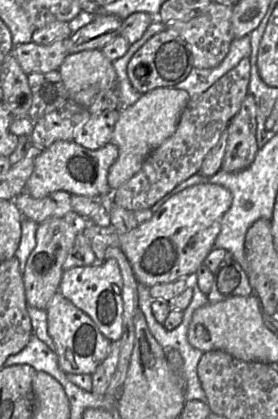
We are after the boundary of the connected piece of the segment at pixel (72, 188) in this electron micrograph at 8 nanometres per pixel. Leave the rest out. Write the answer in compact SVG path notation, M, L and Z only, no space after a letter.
M73 140L56 141L48 148L43 149L41 154L35 159L33 171L25 185L25 191L35 199L43 198L55 191L66 191L71 195L105 196L113 192L107 183L107 175L117 157L118 147L112 142L99 149L90 150L80 146Z

